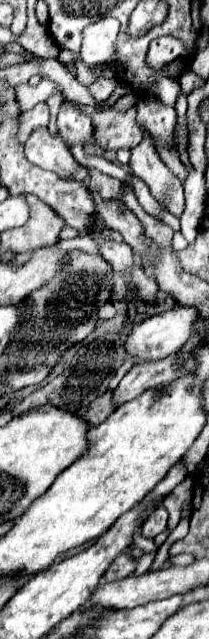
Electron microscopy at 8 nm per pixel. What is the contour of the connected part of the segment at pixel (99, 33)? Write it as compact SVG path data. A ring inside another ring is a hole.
M103 17L87 27L79 53L61 49L57 59L61 63L75 63L79 59L89 67L97 63L107 63L115 53L115 40L119 31L120 23L115 17Z

